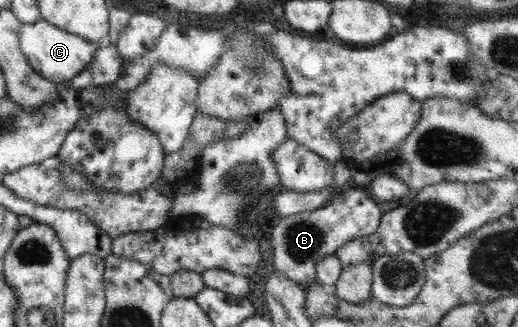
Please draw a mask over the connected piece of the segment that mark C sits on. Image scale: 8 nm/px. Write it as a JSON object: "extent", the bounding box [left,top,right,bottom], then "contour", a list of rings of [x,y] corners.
{"extent":[19,20,102,87],"contour":[[[44,20],[21,24],[19,40],[20,50],[30,67],[36,70],[38,75],[52,81],[58,87],[65,86],[78,76],[78,73],[81,73],[97,58],[99,49],[102,47],[102,44],[88,42],[87,39],[54,27]]]}

